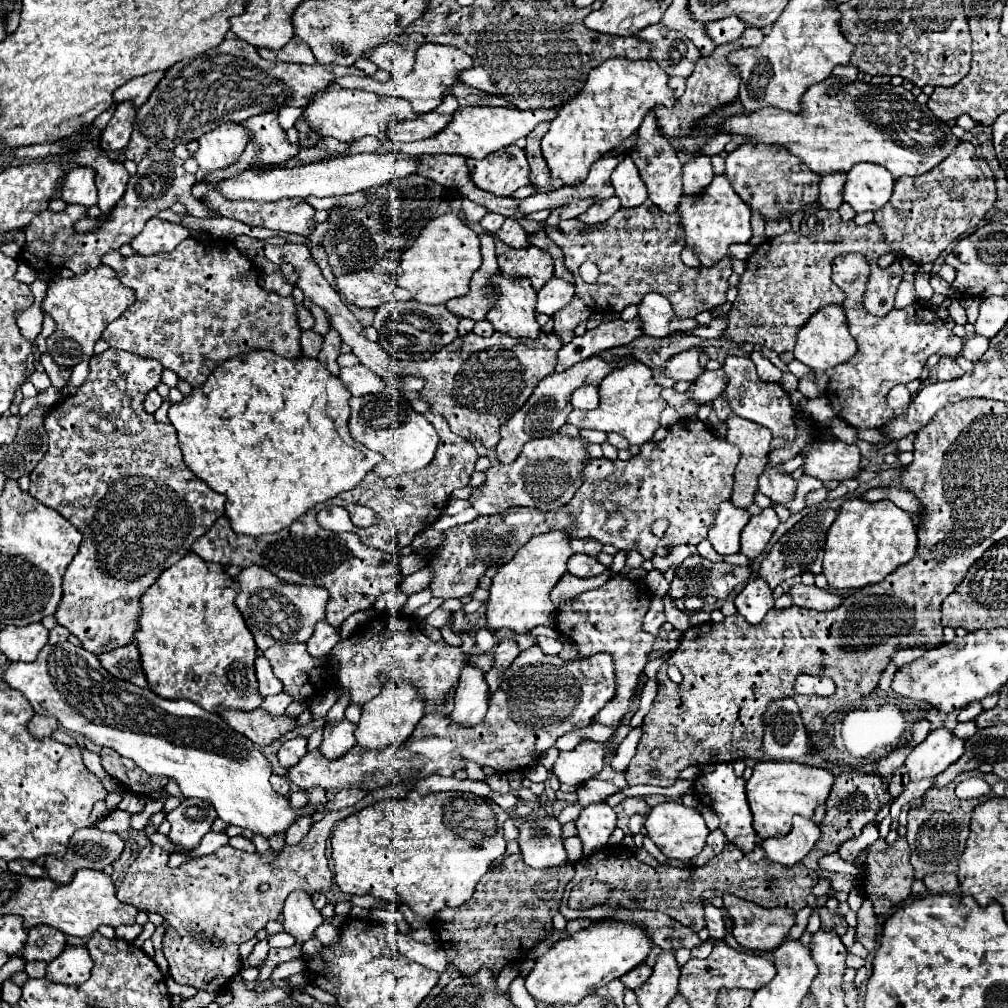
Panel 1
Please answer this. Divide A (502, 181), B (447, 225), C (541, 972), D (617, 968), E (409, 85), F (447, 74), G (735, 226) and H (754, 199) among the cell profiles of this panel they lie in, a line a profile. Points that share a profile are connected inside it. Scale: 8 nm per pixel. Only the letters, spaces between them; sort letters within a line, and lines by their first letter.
A
B
C D
E F
G
H

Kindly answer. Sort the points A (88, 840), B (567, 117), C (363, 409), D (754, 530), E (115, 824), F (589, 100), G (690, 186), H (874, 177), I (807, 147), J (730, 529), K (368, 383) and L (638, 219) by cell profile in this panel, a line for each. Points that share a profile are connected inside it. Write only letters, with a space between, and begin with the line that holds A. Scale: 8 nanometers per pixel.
A
B F
C
D
E
G
H
I
J
K
L

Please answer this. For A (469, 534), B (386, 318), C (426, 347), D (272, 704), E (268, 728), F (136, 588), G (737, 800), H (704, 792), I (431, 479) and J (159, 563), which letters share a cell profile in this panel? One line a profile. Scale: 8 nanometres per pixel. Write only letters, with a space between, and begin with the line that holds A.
A
B C
D
E
F J
G H
I

